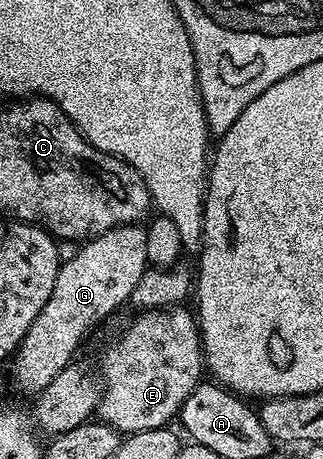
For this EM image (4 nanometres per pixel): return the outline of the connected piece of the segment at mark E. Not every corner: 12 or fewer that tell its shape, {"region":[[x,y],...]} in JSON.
{"region":[[140,310],[103,351],[97,415],[170,424],[205,375],[196,316]]}

